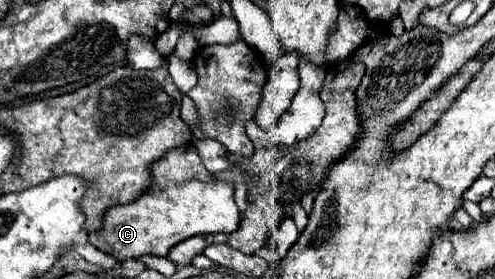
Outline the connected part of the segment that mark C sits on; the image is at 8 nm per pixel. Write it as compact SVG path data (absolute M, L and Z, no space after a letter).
M195 145L171 149L153 167L155 183L135 203L107 211L107 231L89 233L91 243L115 259L141 255L167 255L169 249L193 235L233 233L239 229L239 207L233 197L233 183L215 179L203 165Z

